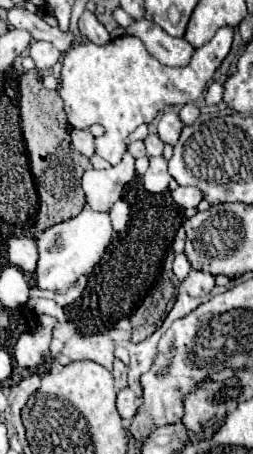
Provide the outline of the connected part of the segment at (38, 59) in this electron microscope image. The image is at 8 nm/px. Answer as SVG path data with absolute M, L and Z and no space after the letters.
M39 40L31 42L29 52L31 52L31 58L37 64L37 70L49 70L61 56L59 50L51 42L39 42Z

